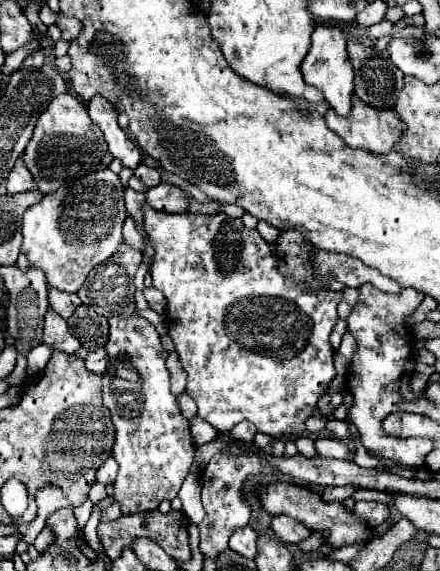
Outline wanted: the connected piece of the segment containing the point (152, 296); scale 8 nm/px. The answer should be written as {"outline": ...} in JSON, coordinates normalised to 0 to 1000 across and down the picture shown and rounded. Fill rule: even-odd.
{"outline":[[[350,503],[330,504],[325,513],[343,539],[364,552],[373,550],[377,545],[377,524],[370,513]]]}

